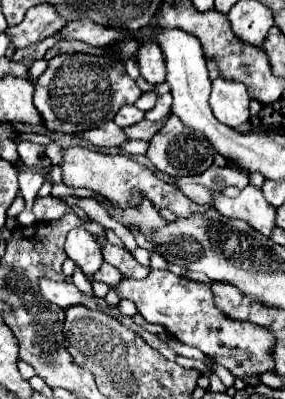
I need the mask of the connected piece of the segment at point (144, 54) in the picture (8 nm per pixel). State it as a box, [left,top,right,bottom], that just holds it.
[137,40,165,84]

